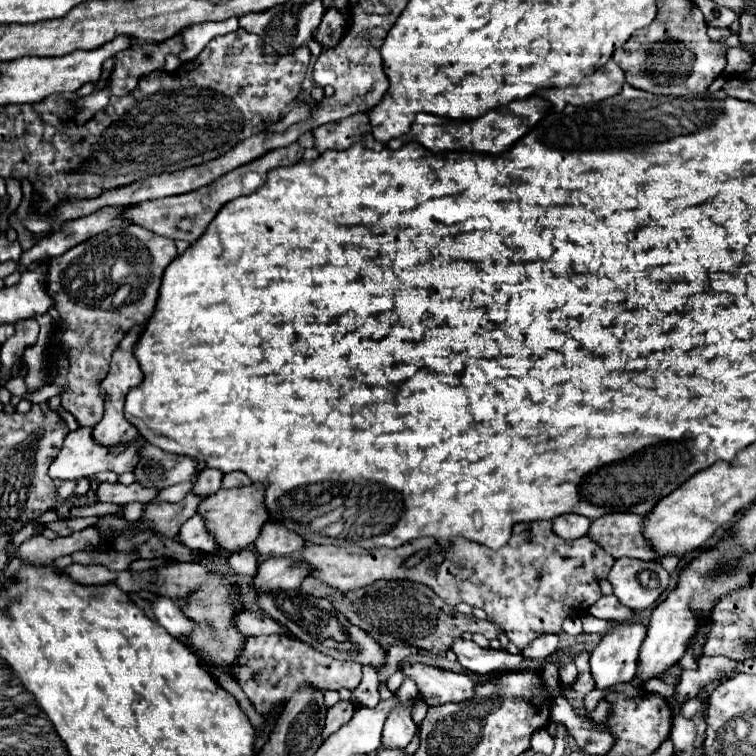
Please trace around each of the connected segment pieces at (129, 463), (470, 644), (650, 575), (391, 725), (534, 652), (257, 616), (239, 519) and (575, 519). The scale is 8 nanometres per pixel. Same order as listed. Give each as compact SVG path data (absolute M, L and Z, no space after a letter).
M85 426L75 432L69 432L69 436L63 442L63 448L59 456L53 460L49 468L49 476L59 478L59 480L79 480L83 476L93 476L103 470L111 470L115 474L131 472L137 466L139 460L139 450L145 444L145 440L137 440L133 444L115 444L115 446L103 446L93 440L93 428Z
M457 638L451 646L451 650L455 652L459 664L479 676L489 676L501 670L515 670L519 668L525 658L521 654L513 656L507 650L493 650L493 648L481 648L477 646L473 640L463 640Z
M619 558L615 560L607 580L613 584L613 594L619 602L631 610L645 610L651 608L659 596L669 586L669 572L657 560L637 560L637 558Z
M405 678L399 690L395 692L397 708L393 708L393 712L389 712L385 720L383 740L381 740L385 748L405 748L411 742L411 738L415 736L417 726L411 718L413 696L417 696L417 686L411 678Z
M541 634L533 640L533 644L529 644L527 648L521 650L521 654L525 658L531 658L531 660L545 660L547 656L551 656L559 646L559 638L553 636L553 634Z
M247 610L235 620L241 634L247 636L259 636L259 634L287 634L281 624L277 624L273 618L265 616L261 610Z
M249 484L243 488L231 488L231 490L221 488L215 494L207 496L207 500L203 500L197 512L205 518L209 532L215 536L221 548L233 550L233 552L249 548L259 536L263 524L269 520L269 512L265 512L265 484Z
M565 514L553 520L553 532L563 540L577 540L585 536L589 526L591 526L591 520L579 514Z

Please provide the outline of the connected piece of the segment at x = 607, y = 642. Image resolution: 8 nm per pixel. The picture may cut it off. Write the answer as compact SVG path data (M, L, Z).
M623 622L605 632L591 654L591 672L599 690L633 680L645 632L647 628L637 622Z

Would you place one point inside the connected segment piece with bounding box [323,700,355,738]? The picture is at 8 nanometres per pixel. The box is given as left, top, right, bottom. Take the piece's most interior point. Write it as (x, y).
(341, 713)

